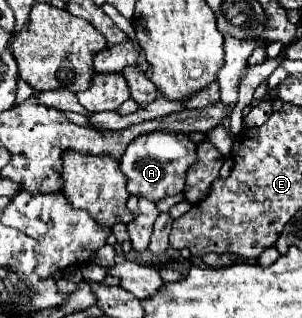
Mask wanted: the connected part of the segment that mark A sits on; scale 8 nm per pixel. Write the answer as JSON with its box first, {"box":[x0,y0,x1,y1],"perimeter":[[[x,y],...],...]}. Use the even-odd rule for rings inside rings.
{"box":[122,132,196,200],"perimeter":[[[156,132],[156,138],[150,142],[150,134],[136,136],[122,160],[122,172],[128,178],[128,192],[134,196],[144,196],[148,200],[162,200],[166,196],[178,194],[184,190],[186,184],[186,170],[196,162],[196,144],[186,134],[174,134],[174,132]]]}

